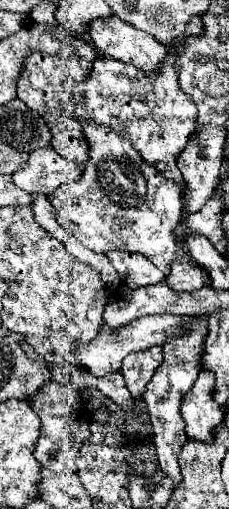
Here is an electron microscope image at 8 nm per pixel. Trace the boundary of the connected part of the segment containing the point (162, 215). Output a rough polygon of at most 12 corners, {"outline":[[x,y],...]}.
{"outline":[[84,124],[82,176],[48,194],[94,252],[164,272],[182,188],[110,126]]}

